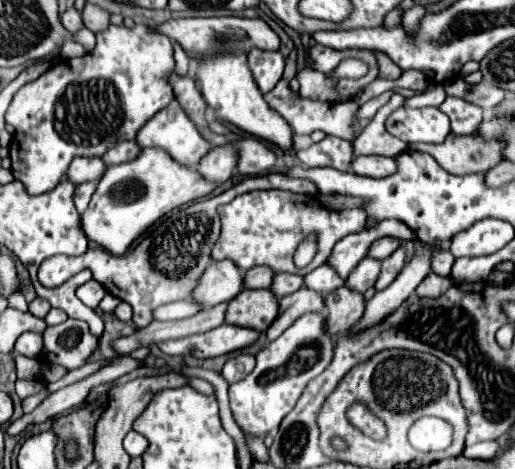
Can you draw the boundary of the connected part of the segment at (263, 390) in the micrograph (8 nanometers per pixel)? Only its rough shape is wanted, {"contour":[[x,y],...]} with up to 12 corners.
{"contour":[[304,313],[228,389],[264,439],[332,361],[324,313]]}

